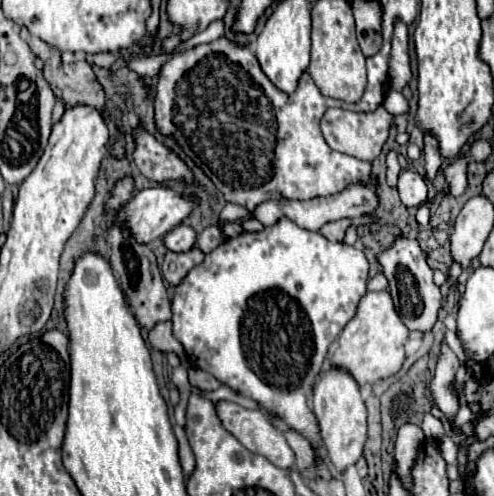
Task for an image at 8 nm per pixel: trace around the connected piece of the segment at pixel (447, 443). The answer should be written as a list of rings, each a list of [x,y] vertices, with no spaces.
[[[450,437],[440,439],[438,449],[440,449],[440,455],[444,457],[444,461],[446,461],[446,463],[454,463],[454,465],[456,465],[456,451],[458,451],[458,447],[454,445],[454,441],[452,441]]]

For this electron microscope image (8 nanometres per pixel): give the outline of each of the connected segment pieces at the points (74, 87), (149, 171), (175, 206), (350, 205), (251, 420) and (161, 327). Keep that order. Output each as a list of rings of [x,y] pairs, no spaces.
[[[26,29],[22,31],[22,37],[28,41],[32,51],[44,61],[44,77],[50,83],[56,97],[62,97],[66,101],[66,107],[84,103],[96,109],[104,109],[104,103],[106,103],[104,91],[98,85],[86,61],[74,63],[70,73],[70,67],[62,61],[62,55],[56,47],[44,43],[38,37],[30,37]]]
[[[136,131],[136,151],[134,151],[134,159],[136,165],[140,167],[140,171],[156,183],[162,183],[164,179],[184,179],[188,183],[192,183],[192,173],[190,169],[184,165],[184,161],[180,161],[178,157],[174,157],[160,141],[156,141],[150,133],[146,131]]]
[[[156,185],[156,187],[150,187],[150,189],[138,191],[136,197],[126,207],[122,207],[122,211],[116,215],[116,223],[126,225],[140,243],[150,243],[154,239],[164,237],[172,227],[180,225],[192,213],[192,209],[196,205],[198,205],[198,197],[194,197],[194,195],[186,197],[186,195],[176,193],[170,187]]]
[[[350,185],[342,193],[328,195],[328,197],[316,197],[316,199],[308,199],[308,201],[290,201],[290,199],[264,201],[262,205],[258,205],[258,209],[254,209],[252,217],[258,219],[262,225],[274,225],[280,217],[288,217],[290,221],[294,221],[302,229],[320,231],[320,227],[330,223],[330,221],[344,219],[344,217],[362,217],[366,213],[372,213],[376,207],[378,207],[378,199],[376,199],[374,187],[370,187],[370,185],[366,185],[366,187],[364,185]]]
[[[216,401],[216,413],[218,413],[218,419],[220,419],[222,427],[226,431],[230,431],[248,451],[266,457],[276,467],[282,467],[282,469],[290,469],[292,467],[294,451],[290,449],[290,445],[288,445],[286,437],[282,435],[282,431],[278,427],[274,427],[270,423],[270,419],[262,411],[244,409],[244,407],[240,407],[238,403],[232,403],[232,401]]]
[[[170,321],[158,323],[158,325],[150,331],[148,341],[150,341],[150,345],[152,345],[154,349],[158,349],[158,351],[162,351],[162,353],[174,351],[174,353],[178,353],[178,357],[184,357],[182,345],[172,337],[172,323],[170,323]]]

